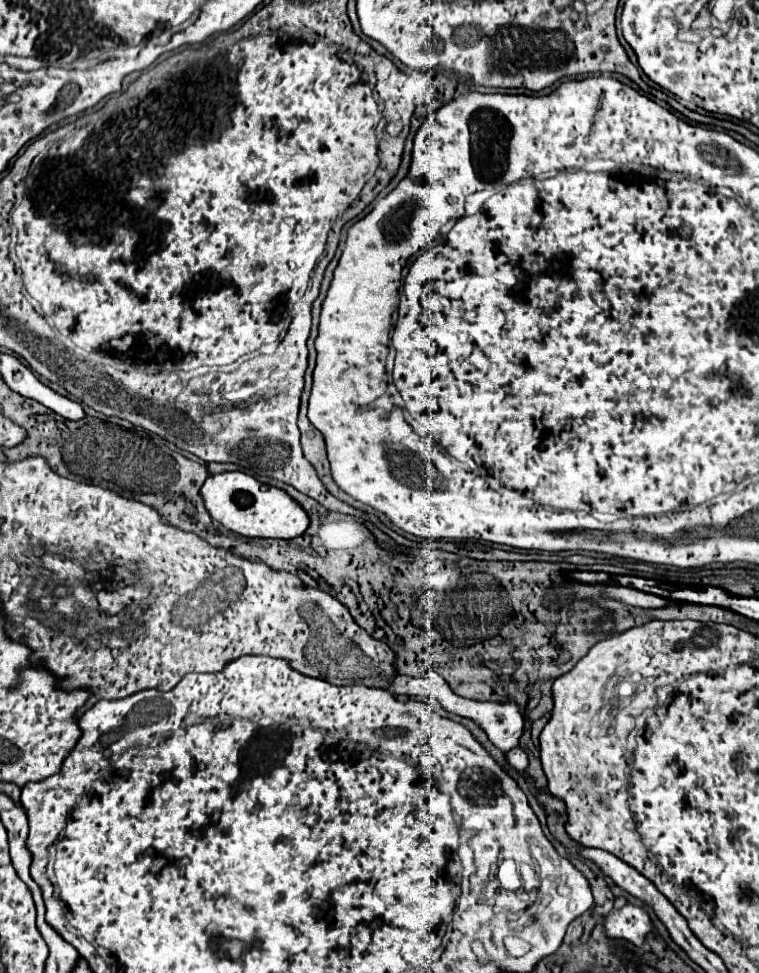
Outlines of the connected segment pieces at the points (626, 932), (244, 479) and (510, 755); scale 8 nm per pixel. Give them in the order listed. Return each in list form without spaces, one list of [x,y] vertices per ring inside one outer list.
[[[626,904],[622,910],[612,910],[606,916],[604,926],[610,938],[624,938],[636,946],[642,946],[646,934],[652,930],[646,908],[632,904]]]
[[[236,470],[210,474],[200,488],[200,496],[212,520],[220,522],[226,530],[248,538],[296,538],[308,528],[308,514],[284,490],[264,486],[256,478]]]
[[[512,748],[510,752],[506,752],[506,760],[514,770],[518,770],[522,776],[530,778],[528,776],[528,756],[520,748]]]

